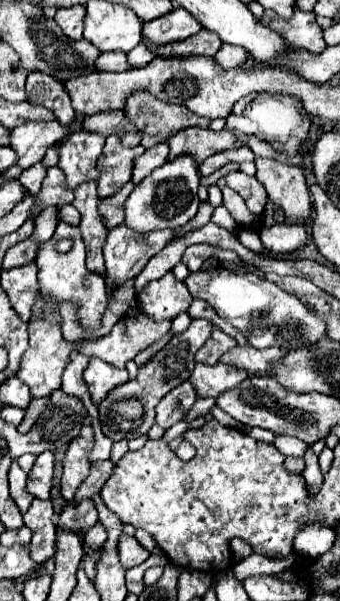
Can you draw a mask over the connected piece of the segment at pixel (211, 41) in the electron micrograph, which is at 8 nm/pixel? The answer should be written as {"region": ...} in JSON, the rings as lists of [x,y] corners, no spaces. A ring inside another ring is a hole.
{"region":[[[202,29],[200,33],[192,35],[190,39],[184,39],[182,43],[166,43],[166,47],[154,47],[152,43],[146,43],[146,37],[142,39],[142,43],[154,51],[160,57],[178,57],[178,55],[214,55],[222,41],[218,39],[218,35],[214,35],[212,31]]]}

